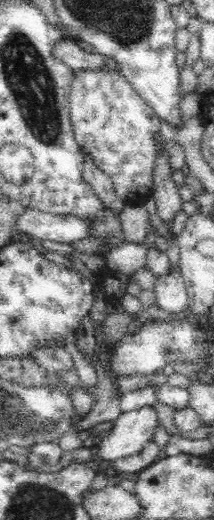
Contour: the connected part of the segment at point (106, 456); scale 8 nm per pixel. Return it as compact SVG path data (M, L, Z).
M151 405L119 415L113 428L102 434L98 445L100 463L107 468L116 459L139 453L161 427Z

